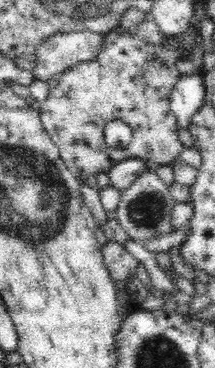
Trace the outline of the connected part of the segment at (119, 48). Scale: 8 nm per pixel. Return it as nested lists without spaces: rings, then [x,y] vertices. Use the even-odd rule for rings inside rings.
[[[116,26],[111,31],[108,31],[105,34],[105,47],[104,49],[95,57],[93,60],[88,60],[87,62],[77,63],[77,65],[73,66],[71,69],[67,69],[67,71],[63,71],[60,73],[60,77],[58,80],[58,84],[50,89],[49,95],[47,99],[41,102],[40,109],[40,118],[42,119],[42,124],[44,128],[47,130],[47,133],[51,136],[53,143],[58,147],[60,151],[60,156],[63,158],[63,161],[67,164],[67,167],[75,172],[75,175],[79,176],[79,179],[83,181],[91,181],[97,173],[107,173],[113,165],[119,163],[121,160],[127,158],[139,158],[144,159],[150,162],[151,168],[156,168],[160,165],[169,165],[173,164],[177,159],[179,159],[181,148],[183,144],[179,140],[179,134],[176,122],[175,114],[170,111],[170,95],[171,90],[175,87],[176,81],[180,78],[180,73],[177,70],[177,63],[179,61],[183,61],[185,59],[189,59],[186,55],[182,54],[179,47],[179,35],[175,35],[175,37],[168,37],[167,35],[163,35],[163,41],[159,43],[159,45],[153,45],[152,43],[147,43],[143,41],[136,33],[129,33],[125,31],[120,26]],[[121,120],[133,130],[133,139],[131,139],[131,143],[125,147],[125,149],[115,149],[110,145],[107,145],[107,142],[104,138],[104,127],[110,121]]]

